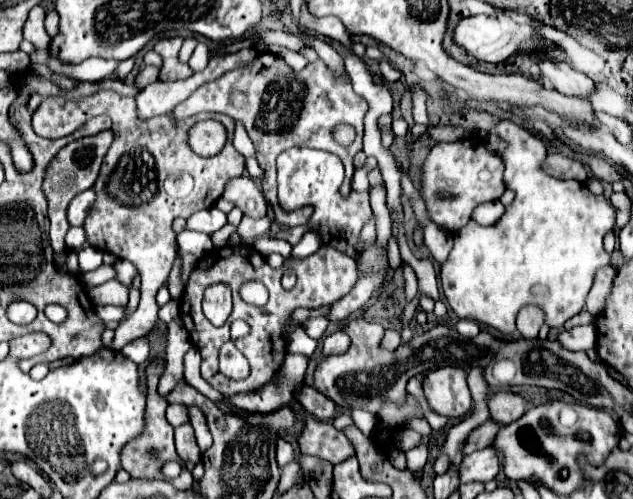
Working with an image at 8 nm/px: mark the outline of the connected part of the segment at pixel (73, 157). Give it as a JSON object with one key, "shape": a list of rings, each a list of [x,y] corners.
{"shape":[[[102,131],[98,135],[90,135],[90,137],[82,137],[76,139],[72,143],[68,143],[66,147],[62,147],[62,151],[56,153],[56,159],[52,159],[52,163],[48,165],[48,171],[44,175],[44,195],[48,199],[48,219],[50,219],[50,243],[54,247],[54,251],[66,251],[64,245],[64,235],[68,231],[68,221],[66,221],[66,207],[68,203],[82,191],[90,189],[98,177],[104,153],[108,151],[112,143],[112,131]]]}

